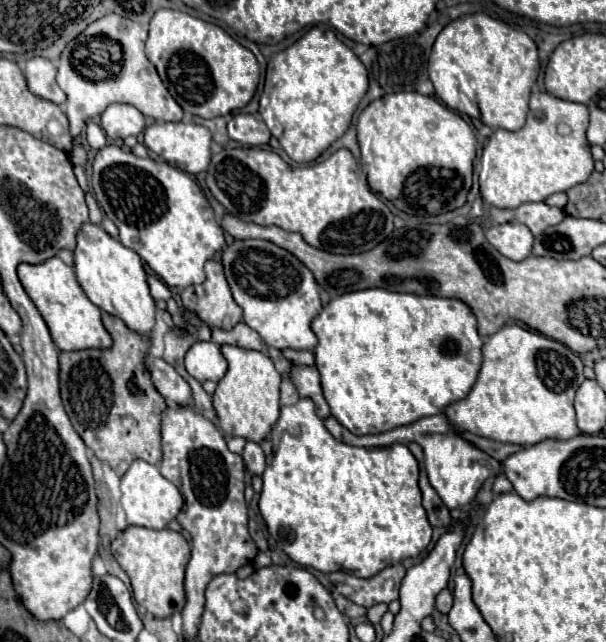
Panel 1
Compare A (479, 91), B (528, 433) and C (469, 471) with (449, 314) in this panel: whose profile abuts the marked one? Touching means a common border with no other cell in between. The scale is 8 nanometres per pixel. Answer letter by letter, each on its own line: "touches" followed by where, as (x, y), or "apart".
A: apart
B: touches (473, 383)
C: touches (384, 430)

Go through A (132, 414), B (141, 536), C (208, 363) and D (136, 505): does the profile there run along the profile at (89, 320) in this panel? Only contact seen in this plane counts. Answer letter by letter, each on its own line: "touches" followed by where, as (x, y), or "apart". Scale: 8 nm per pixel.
A: touches (95, 347)
B: apart
C: apart
D: apart

